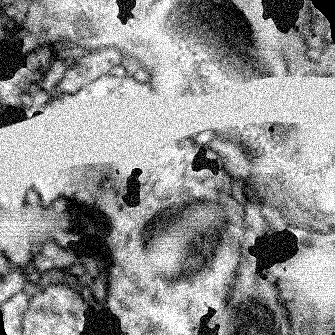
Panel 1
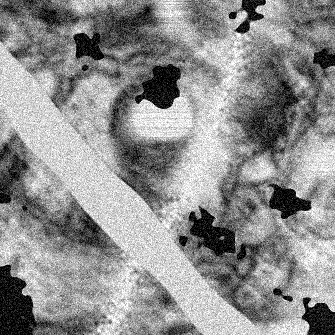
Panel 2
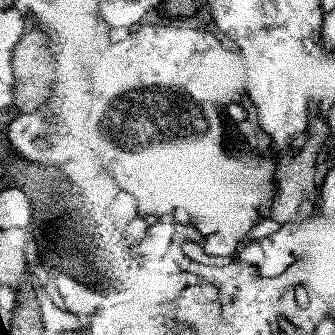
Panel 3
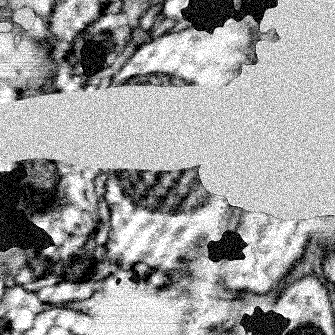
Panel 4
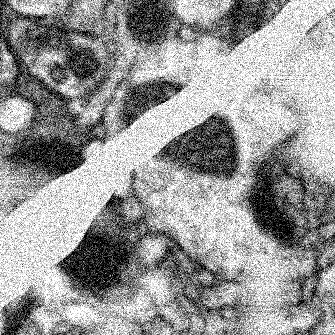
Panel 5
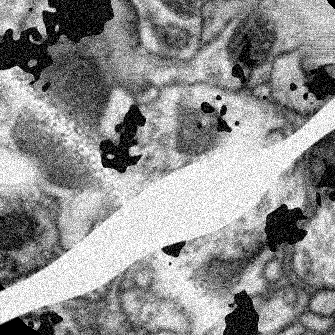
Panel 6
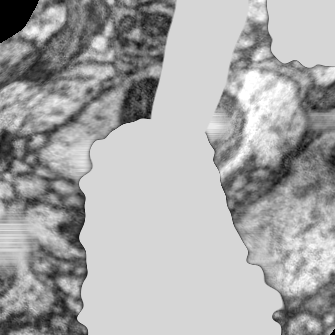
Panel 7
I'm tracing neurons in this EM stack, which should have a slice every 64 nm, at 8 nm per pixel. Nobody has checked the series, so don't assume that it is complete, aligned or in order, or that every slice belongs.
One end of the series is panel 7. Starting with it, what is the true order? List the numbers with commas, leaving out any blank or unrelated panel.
7, 4, 2, 3, 5, 1, 6

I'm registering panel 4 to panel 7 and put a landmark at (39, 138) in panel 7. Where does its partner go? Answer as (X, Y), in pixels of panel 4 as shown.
(97, 239)

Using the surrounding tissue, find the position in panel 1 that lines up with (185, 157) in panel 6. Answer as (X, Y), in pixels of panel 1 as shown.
(152, 229)

